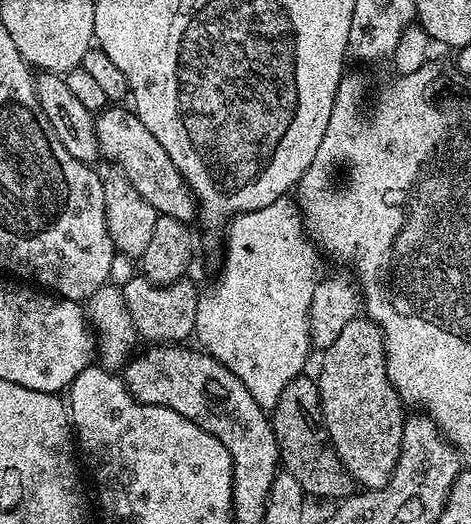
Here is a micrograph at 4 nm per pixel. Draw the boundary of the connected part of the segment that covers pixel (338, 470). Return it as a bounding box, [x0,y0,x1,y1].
[269,376,356,500]

